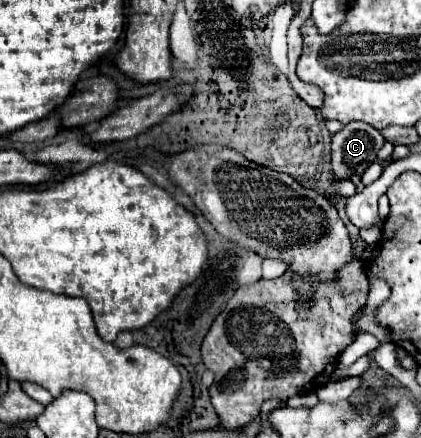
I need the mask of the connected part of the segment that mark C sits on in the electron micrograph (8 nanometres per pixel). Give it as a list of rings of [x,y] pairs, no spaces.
[[[349,122],[331,142],[331,166],[335,176],[351,178],[351,174],[363,174],[377,158],[385,138],[379,130],[365,122]]]

